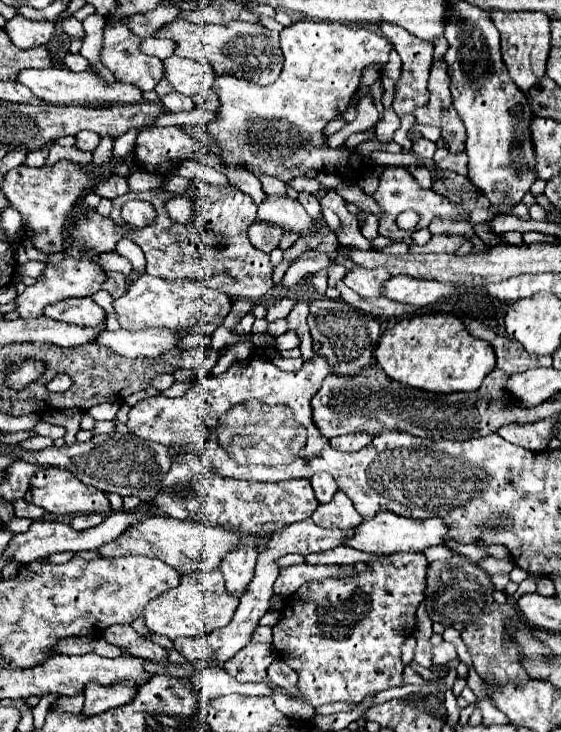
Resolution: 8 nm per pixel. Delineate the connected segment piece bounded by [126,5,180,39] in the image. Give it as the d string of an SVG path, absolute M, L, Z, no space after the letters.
M158 5L156 9L152 9L152 11L148 11L148 13L128 17L126 25L128 25L128 29L130 29L132 33L138 33L140 39L146 39L146 37L152 37L162 25L172 23L172 21L178 17L178 13L180 13L178 7Z

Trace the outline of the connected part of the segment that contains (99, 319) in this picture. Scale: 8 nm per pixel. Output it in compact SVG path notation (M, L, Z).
M92 297L84 299L62 299L54 305L44 307L44 315L56 321L66 321L66 323L76 323L76 325L100 325L104 323L104 309L98 307Z

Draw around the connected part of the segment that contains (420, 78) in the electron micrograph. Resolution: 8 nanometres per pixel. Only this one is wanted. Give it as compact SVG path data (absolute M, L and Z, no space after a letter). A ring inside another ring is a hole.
M382 21L382 23L378 23L378 27L384 33L384 37L392 41L396 53L402 59L402 75L400 75L400 79L394 85L394 89L396 89L396 93L394 93L394 111L398 115L414 113L414 109L418 109L420 105L426 105L426 101L428 101L426 83L428 83L430 67L432 67L434 45L432 45L432 41L422 41L422 39L414 37L412 33L406 33L406 29L398 29L398 25L390 25L390 23Z

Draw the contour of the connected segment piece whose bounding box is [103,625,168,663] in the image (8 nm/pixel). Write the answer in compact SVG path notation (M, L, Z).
M130 625L108 627L103 637L110 645L116 645L116 647L124 649L128 655L138 655L138 657L146 657L146 659L152 659L152 661L168 663L166 651L160 649L160 645L154 645L154 643L146 641Z

